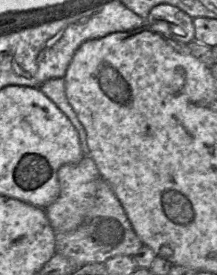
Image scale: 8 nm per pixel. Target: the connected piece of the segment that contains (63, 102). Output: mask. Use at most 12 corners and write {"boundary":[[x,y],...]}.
{"boundary":[[64,78],[39,89],[68,117],[83,155],[90,157],[85,129],[66,97]]}

